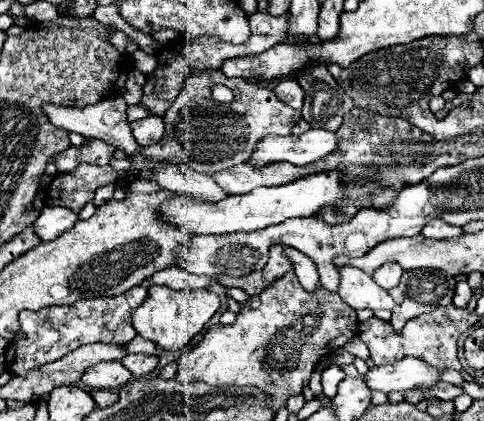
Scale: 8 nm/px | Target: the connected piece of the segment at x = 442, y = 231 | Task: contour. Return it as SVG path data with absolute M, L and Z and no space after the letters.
M431 219L431 221L423 227L423 231L421 231L421 235L423 235L423 237L429 237L429 239L449 239L449 237L457 237L457 235L461 235L461 233L463 233L461 227L443 223L443 221L439 221L439 219Z

